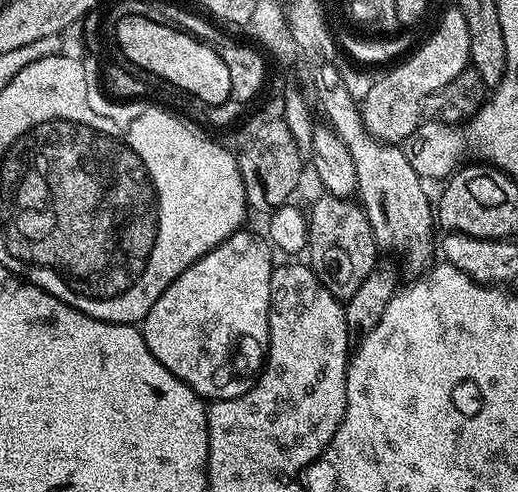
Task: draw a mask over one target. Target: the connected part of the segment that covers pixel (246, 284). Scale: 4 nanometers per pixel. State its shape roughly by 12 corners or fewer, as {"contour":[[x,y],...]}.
{"contour":[[233,233],[139,325],[210,402],[257,380],[275,258]]}

